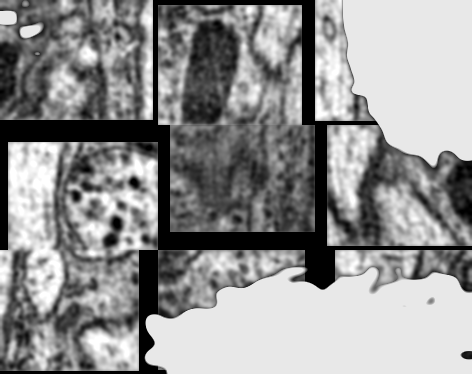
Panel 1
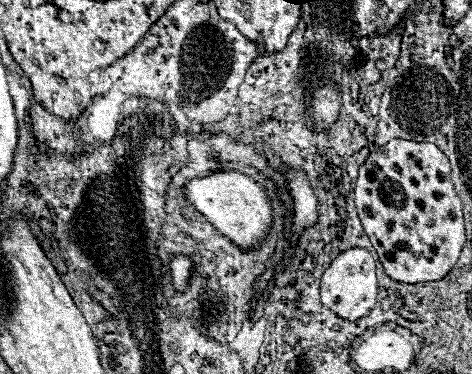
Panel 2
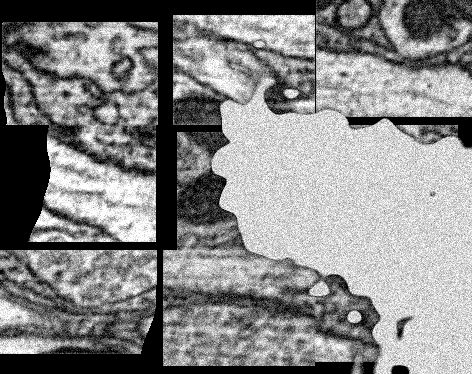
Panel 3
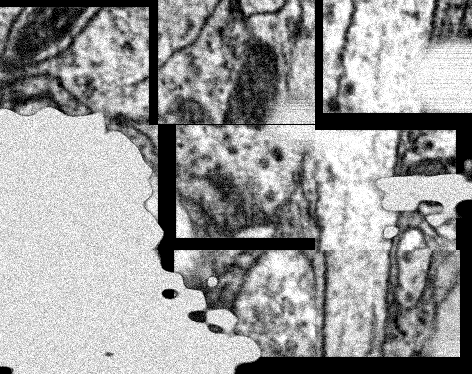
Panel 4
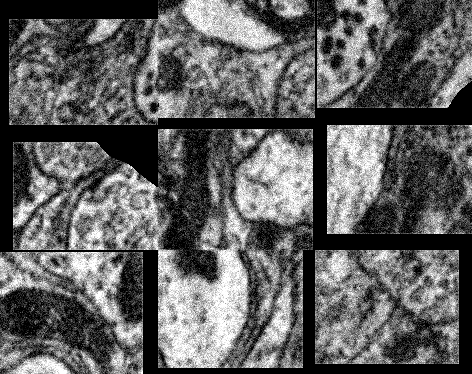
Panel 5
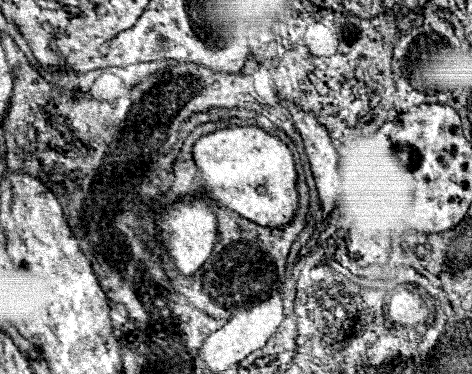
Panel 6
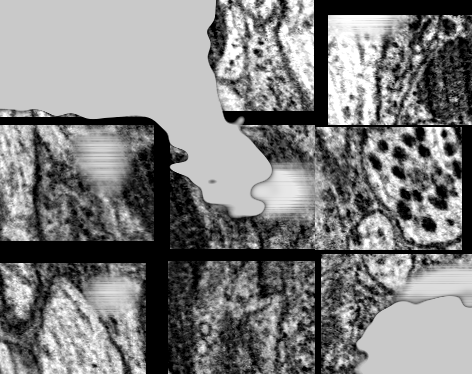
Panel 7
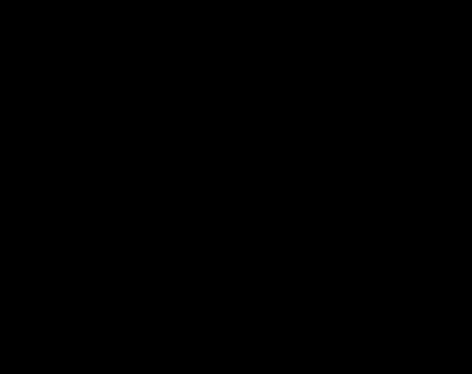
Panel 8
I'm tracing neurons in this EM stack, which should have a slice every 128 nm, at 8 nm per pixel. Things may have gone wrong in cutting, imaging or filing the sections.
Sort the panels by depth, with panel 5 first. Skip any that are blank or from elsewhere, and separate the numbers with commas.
5, 6, 2, 7, 1, 4, 3

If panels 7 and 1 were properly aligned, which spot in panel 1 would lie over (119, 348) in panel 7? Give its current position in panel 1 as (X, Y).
(448, 214)

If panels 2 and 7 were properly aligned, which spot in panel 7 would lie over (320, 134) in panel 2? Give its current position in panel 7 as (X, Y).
(342, 111)

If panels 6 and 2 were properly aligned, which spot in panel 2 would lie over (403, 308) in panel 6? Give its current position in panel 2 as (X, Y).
(374, 354)

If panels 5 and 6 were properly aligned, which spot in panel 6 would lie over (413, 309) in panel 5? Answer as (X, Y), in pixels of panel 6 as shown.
(401, 24)

